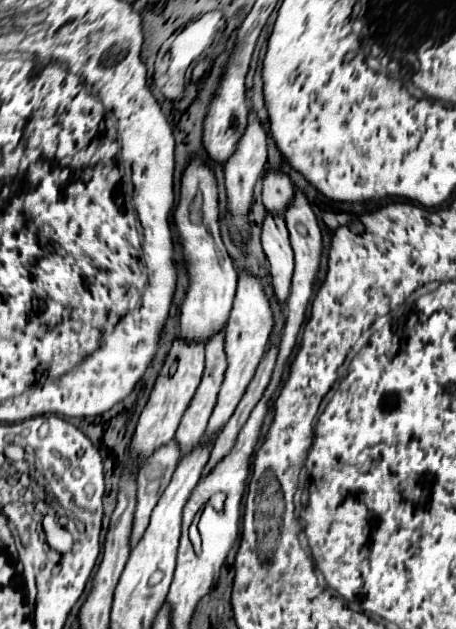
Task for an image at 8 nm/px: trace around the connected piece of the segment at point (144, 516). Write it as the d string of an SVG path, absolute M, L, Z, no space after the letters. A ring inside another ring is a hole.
M175 439L163 447L159 447L139 469L137 475L137 505L133 513L133 527L129 545L135 547L143 537L153 507L157 505L161 493L167 489L171 475L179 461L179 445Z

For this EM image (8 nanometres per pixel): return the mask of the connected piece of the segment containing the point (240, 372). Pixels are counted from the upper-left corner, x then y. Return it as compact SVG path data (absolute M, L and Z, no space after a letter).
M247 271L239 273L235 305L233 305L233 311L231 311L231 317L229 317L229 323L227 323L227 329L225 329L227 371L225 371L225 379L223 379L215 409L211 413L207 431L205 431L205 439L213 439L227 425L227 421L231 419L231 415L233 415L235 407L239 405L247 385L251 383L251 379L255 375L255 369L257 369L259 361L265 355L265 347L267 347L271 329L273 329L273 313L269 309L269 299L263 293L261 281Z

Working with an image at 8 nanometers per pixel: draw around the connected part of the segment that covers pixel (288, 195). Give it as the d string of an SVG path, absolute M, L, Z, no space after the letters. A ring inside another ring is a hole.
M271 171L263 179L263 203L269 213L283 215L293 201L293 185L287 175Z

